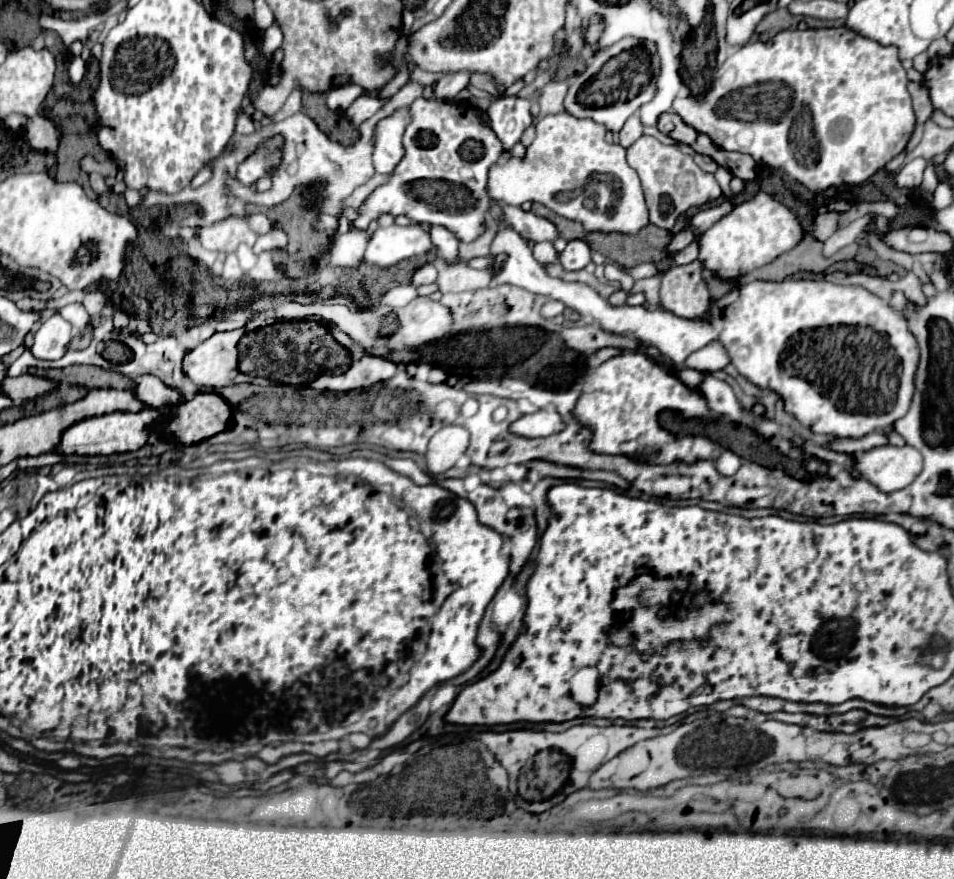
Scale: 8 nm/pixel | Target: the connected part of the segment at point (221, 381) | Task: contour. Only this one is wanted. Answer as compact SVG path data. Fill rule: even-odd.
M246 327L226 331L226 333L216 333L190 353L186 353L182 369L184 373L196 383L204 387L230 387L236 383L258 383L258 385L270 385L270 381L260 379L260 377L250 377L238 371L238 341L246 335Z

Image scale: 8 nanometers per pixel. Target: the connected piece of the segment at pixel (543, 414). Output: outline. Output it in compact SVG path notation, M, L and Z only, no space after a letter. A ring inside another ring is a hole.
M536 411L536 413L528 413L522 415L520 419L514 421L514 425L510 425L510 433L518 435L518 437L548 437L552 433L558 433L560 429L564 429L564 423L560 419L558 413L550 413L550 411Z

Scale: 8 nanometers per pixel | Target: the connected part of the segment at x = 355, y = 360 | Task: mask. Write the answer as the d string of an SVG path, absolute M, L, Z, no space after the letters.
M340 343L340 345L344 345L352 355L348 371L340 375L330 375L330 373L324 375L324 371L320 371L318 377L310 383L310 387L316 387L320 391L350 391L350 389L370 387L380 381L388 381L398 370L396 363L380 357L370 357L368 353L360 351L354 343L348 345Z

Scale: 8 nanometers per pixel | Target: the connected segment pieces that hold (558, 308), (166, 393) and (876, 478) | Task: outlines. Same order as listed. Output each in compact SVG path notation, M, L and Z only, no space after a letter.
M550 299L550 301L546 301L546 303L542 305L540 313L542 313L542 317L552 319L552 317L564 313L564 309L566 309L566 305L562 305L562 301L554 301L554 299Z
M142 375L138 381L136 381L136 387L134 387L134 395L138 397L138 401L142 401L146 407L150 409L158 409L162 411L164 407L172 407L180 401L184 401L184 397L166 387L158 377L154 375Z
M895 431L890 432L888 438L891 445L880 445L880 447L872 447L872 449L862 451L862 453L852 453L854 471L858 471L860 479L872 483L876 489L880 489L884 493L904 489L922 471L922 455L918 453L918 449L914 449L914 447L906 445L906 443L904 444L904 439Z

